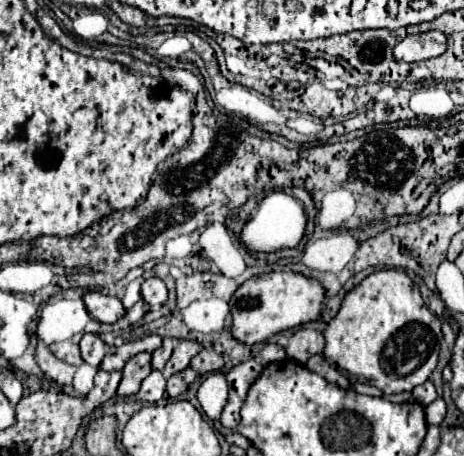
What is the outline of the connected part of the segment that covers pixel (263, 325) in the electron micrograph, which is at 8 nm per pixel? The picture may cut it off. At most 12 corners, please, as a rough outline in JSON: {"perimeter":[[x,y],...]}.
{"perimeter":[[264,273],[230,299],[232,337],[246,345],[316,321],[324,287]]}

